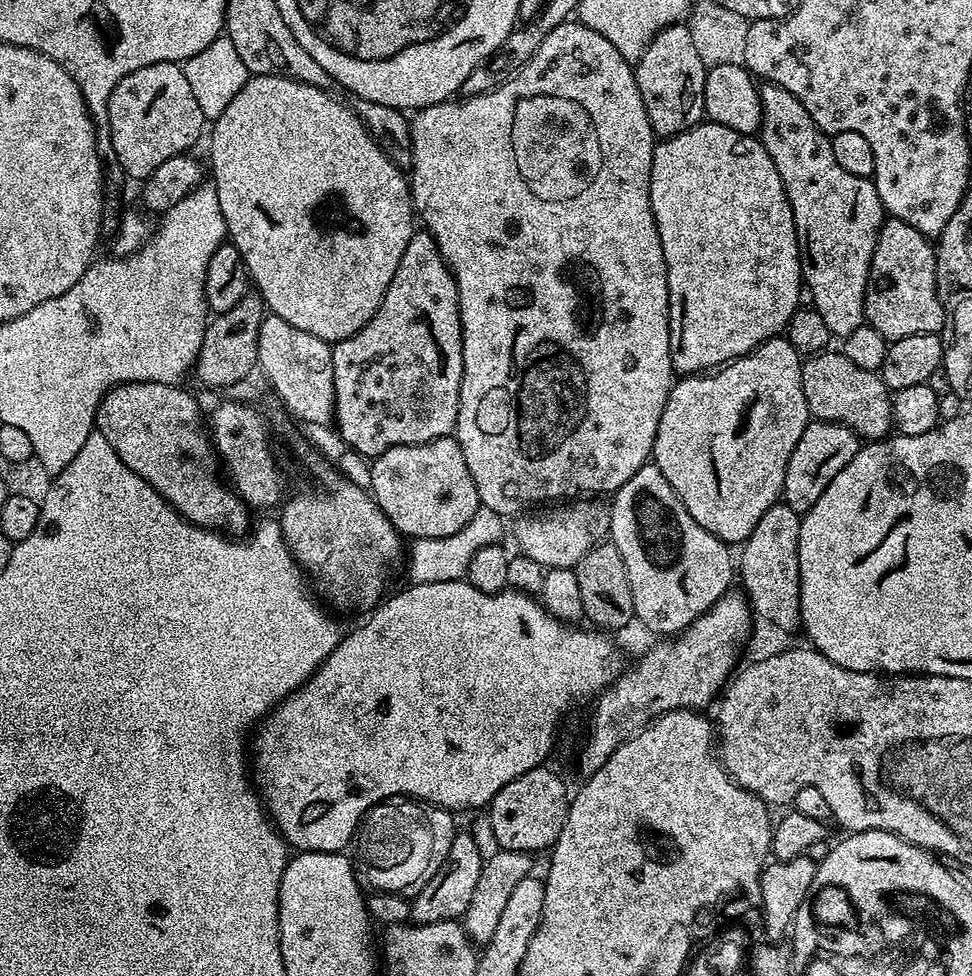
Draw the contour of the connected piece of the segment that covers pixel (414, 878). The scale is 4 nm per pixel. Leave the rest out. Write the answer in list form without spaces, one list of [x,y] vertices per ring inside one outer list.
[[[412,798],[375,804],[360,821],[354,837],[356,879],[377,892],[399,892],[409,898],[415,896],[430,878],[434,878],[446,854],[450,854],[450,842],[454,842],[458,831],[452,816],[447,808],[437,808],[434,804],[423,804]]]

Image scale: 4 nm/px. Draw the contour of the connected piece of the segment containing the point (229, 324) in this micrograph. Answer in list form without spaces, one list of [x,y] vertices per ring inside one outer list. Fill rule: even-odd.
[[[247,294],[226,313],[213,315],[204,329],[204,341],[194,365],[194,376],[206,386],[229,388],[243,383],[259,363],[258,326],[262,326],[266,305],[259,294]]]

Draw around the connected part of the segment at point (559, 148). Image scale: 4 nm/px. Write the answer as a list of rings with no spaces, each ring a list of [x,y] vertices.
[[[565,22],[554,26],[554,30],[550,30],[550,34],[546,34],[546,38],[540,49],[534,54],[534,58],[530,62],[526,62],[523,70],[514,78],[510,78],[510,82],[506,82],[486,94],[443,100],[440,104],[419,109],[411,117],[410,135],[412,137],[412,162],[410,165],[412,207],[419,223],[421,220],[424,223],[421,225],[432,235],[432,240],[436,243],[440,256],[448,263],[448,268],[452,271],[458,290],[460,329],[462,330],[462,386],[460,387],[454,439],[462,446],[462,458],[466,458],[466,470],[470,470],[470,478],[474,478],[474,486],[478,490],[481,505],[494,510],[499,516],[512,518],[533,506],[544,506],[549,502],[568,502],[573,498],[588,498],[593,494],[600,494],[596,492],[615,494],[622,485],[630,482],[630,478],[634,478],[634,474],[638,474],[638,470],[643,464],[649,463],[654,438],[658,434],[658,422],[662,422],[662,410],[666,410],[666,398],[674,383],[674,369],[670,354],[666,258],[662,254],[662,242],[658,238],[658,226],[654,218],[654,210],[650,206],[650,166],[652,165],[654,133],[650,118],[646,114],[646,106],[642,106],[642,94],[638,94],[638,82],[633,65],[625,60],[622,54],[618,54],[618,50],[614,50],[614,46],[606,38],[602,38],[602,34],[598,34],[598,30],[590,30],[585,24],[579,22]]]

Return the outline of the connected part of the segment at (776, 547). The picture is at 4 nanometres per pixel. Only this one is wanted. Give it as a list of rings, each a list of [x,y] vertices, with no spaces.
[[[777,502],[758,518],[758,526],[749,534],[738,552],[738,580],[744,583],[743,593],[748,597],[753,613],[768,624],[792,632],[801,627],[800,618],[800,535],[801,513]]]

